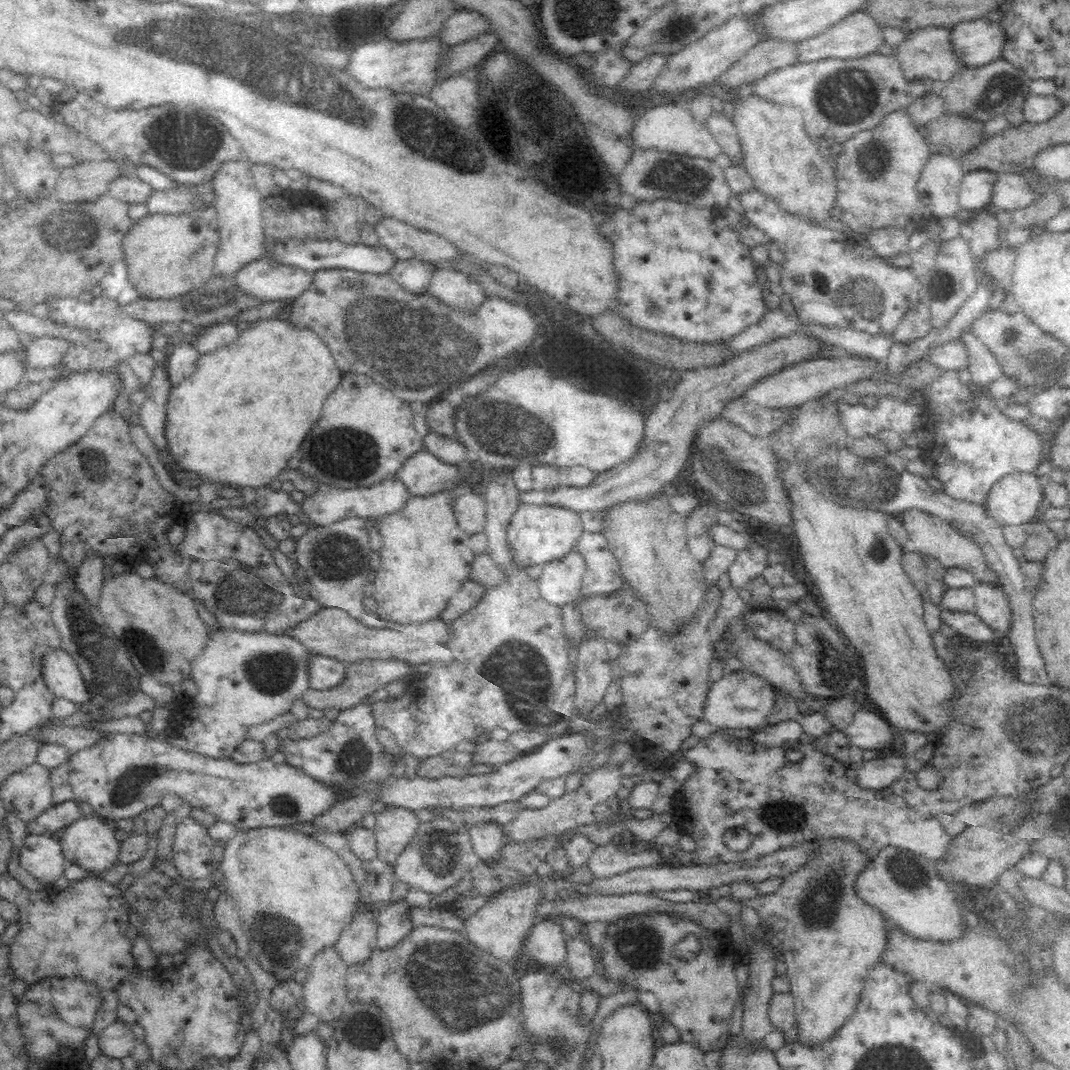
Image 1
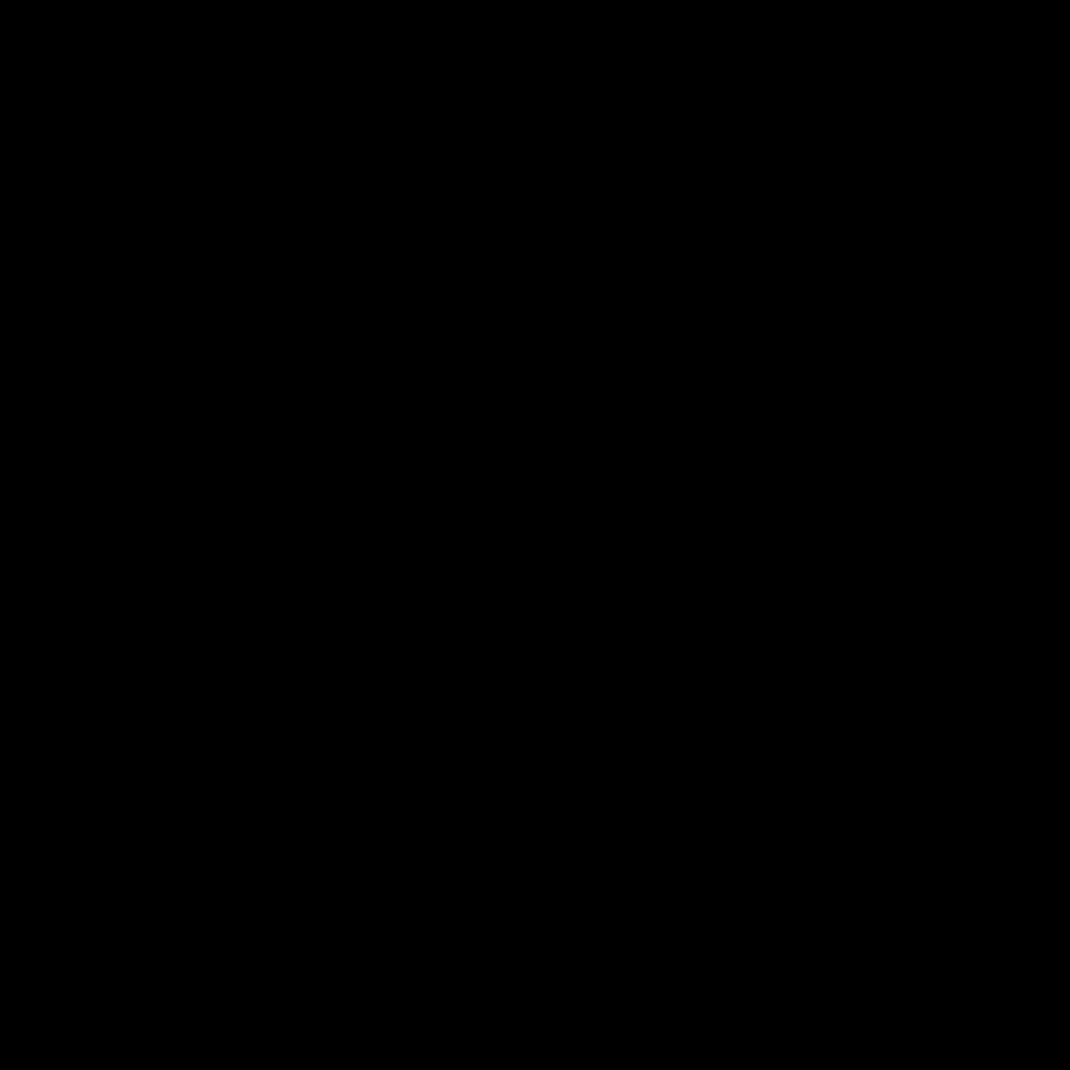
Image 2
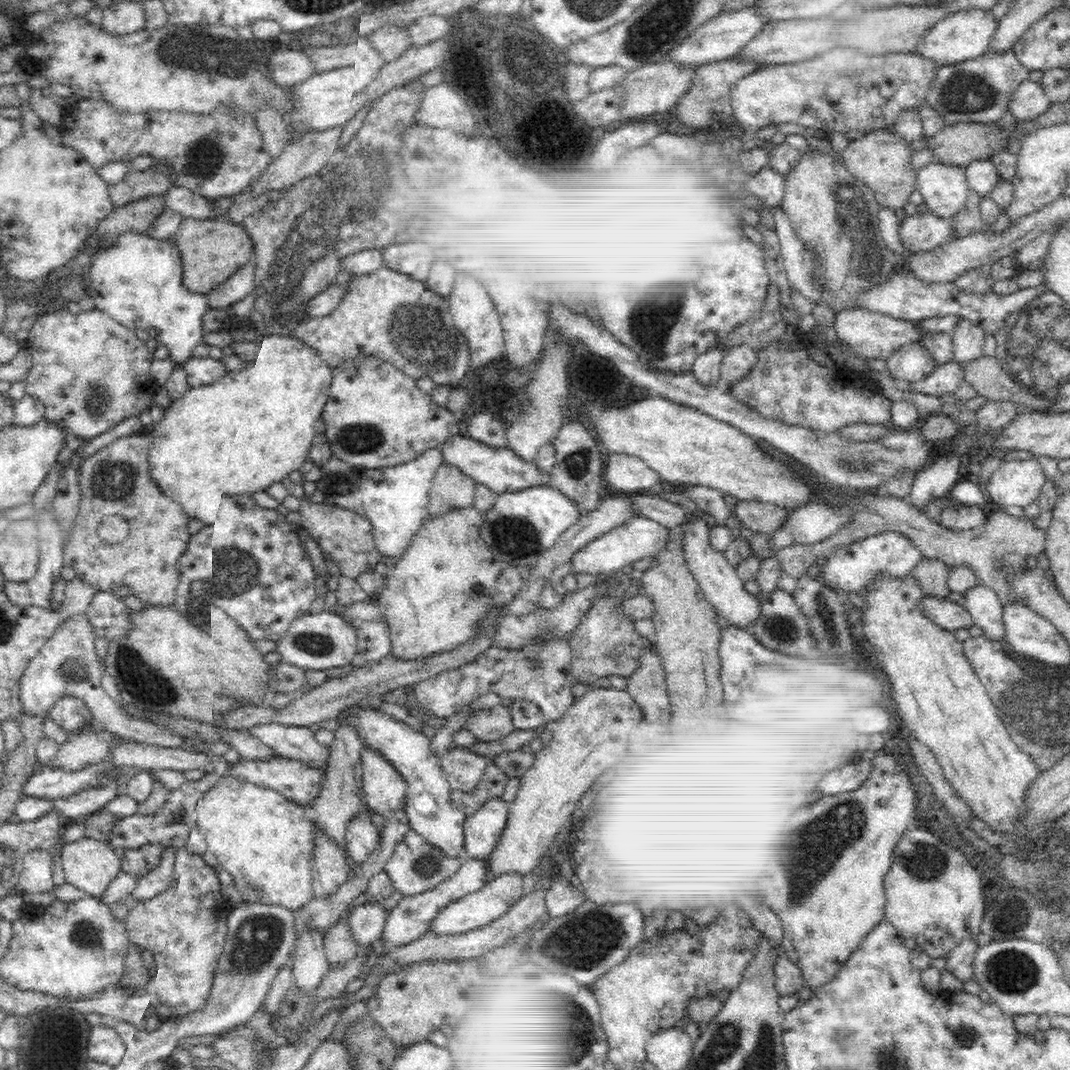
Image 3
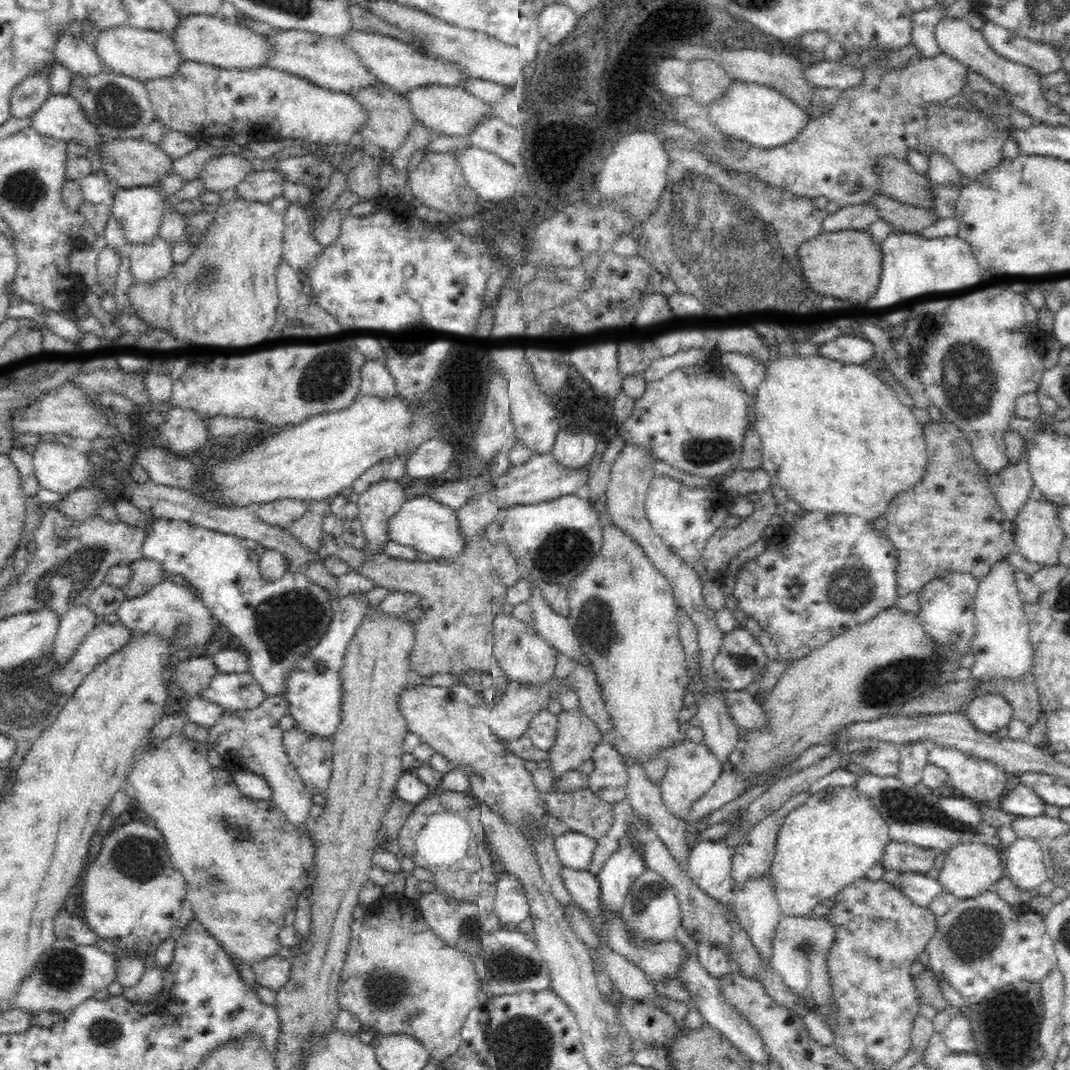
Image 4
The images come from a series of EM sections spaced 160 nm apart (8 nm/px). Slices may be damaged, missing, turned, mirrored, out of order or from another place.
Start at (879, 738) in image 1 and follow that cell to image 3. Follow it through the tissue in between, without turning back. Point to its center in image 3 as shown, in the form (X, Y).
(872, 720)

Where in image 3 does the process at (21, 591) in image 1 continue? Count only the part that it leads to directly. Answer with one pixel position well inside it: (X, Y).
(17, 555)

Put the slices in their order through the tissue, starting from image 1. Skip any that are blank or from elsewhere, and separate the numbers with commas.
1, 3, 4

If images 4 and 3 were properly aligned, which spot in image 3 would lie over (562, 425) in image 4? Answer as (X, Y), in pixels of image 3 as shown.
(508, 419)

